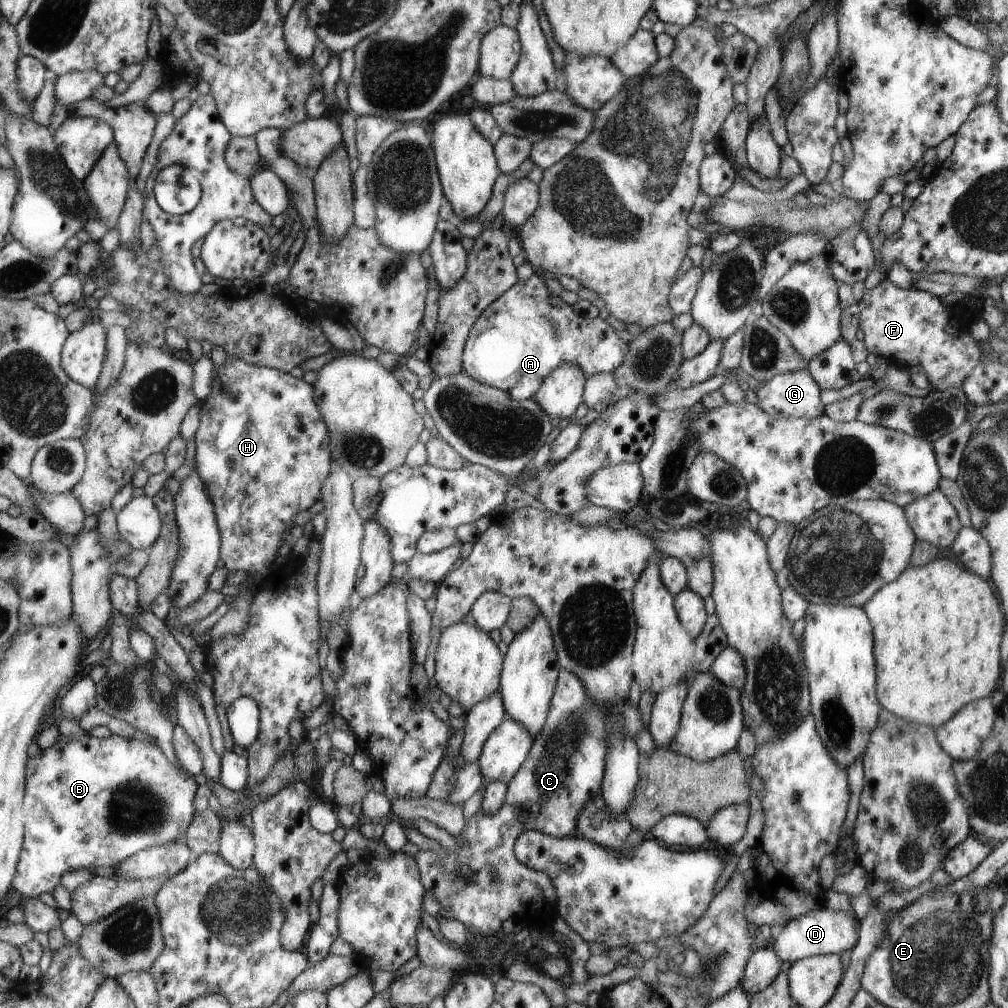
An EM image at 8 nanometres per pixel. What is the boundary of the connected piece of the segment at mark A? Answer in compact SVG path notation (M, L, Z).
M537 272L532 273L528 280L518 280L512 287L507 288L486 310L478 317L469 332L469 340L465 346L464 366L462 373L486 386L498 388L507 392L512 400L518 402L534 399L545 380L553 374L560 364L574 362L582 368L584 376L592 376L599 372L614 372L622 366L626 358L628 344L624 344L612 326L600 317L584 318L574 314L568 304L554 294L550 294L546 278Z

